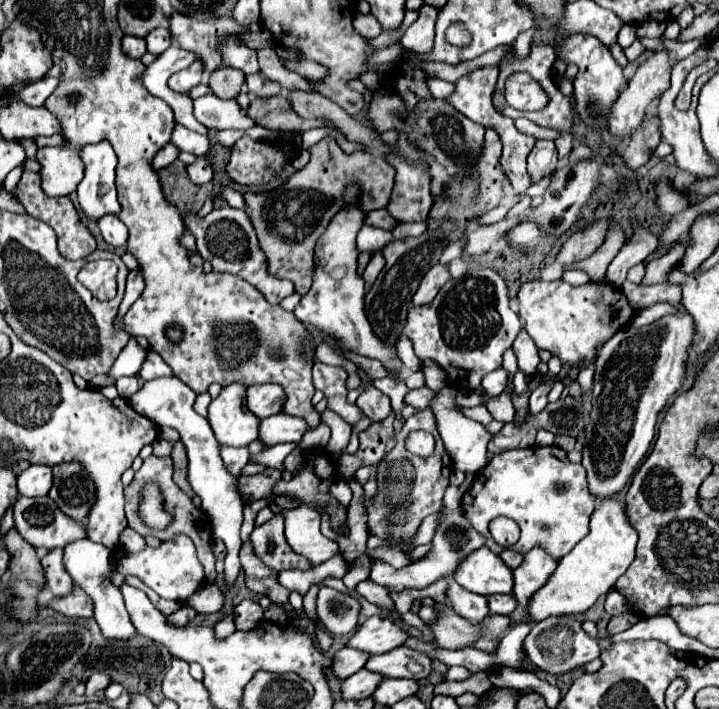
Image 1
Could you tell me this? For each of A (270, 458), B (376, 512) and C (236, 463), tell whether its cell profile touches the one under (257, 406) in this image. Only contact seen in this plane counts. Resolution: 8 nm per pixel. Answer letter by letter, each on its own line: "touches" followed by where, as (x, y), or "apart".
A: apart
B: apart
C: apart

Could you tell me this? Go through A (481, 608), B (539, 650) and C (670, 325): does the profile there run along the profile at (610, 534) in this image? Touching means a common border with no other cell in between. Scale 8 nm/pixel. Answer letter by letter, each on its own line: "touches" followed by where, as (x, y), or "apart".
A: apart
B: touches (553, 615)
C: touches (605, 499)

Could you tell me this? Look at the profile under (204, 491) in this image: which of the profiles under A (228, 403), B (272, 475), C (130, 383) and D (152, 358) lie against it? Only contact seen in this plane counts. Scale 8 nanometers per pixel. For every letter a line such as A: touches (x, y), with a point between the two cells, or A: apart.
A: touches (213, 431)
B: touches (239, 490)
C: touches (134, 392)
D: touches (158, 377)

